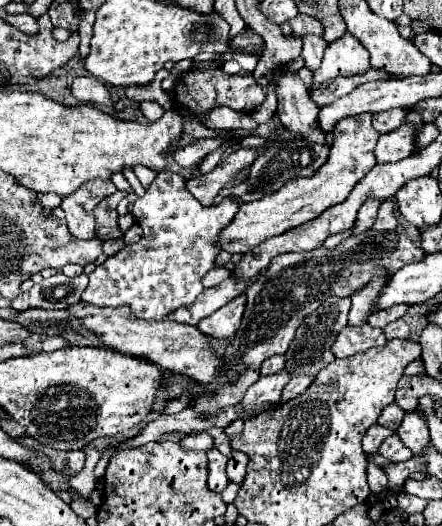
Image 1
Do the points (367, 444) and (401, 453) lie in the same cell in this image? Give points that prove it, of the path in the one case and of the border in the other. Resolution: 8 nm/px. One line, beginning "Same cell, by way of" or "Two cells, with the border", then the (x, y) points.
Two cells, with the border (377, 452), (378, 448), (380, 448), (380, 446), (382, 445), (382, 442), (384, 442), (384, 440), (387, 440), (390, 436), (393, 436), (395, 433)

